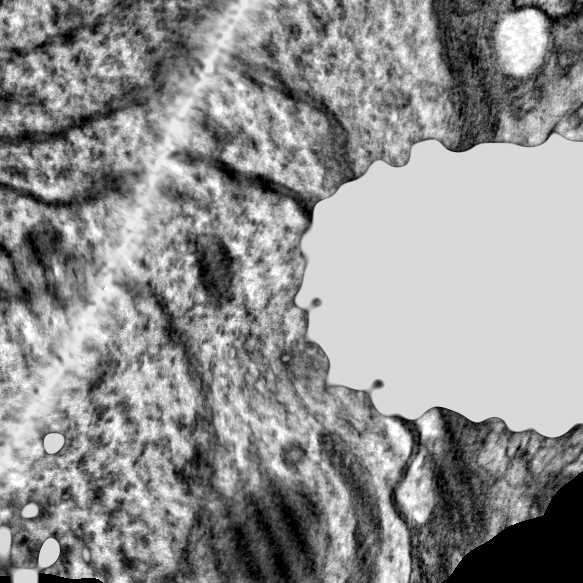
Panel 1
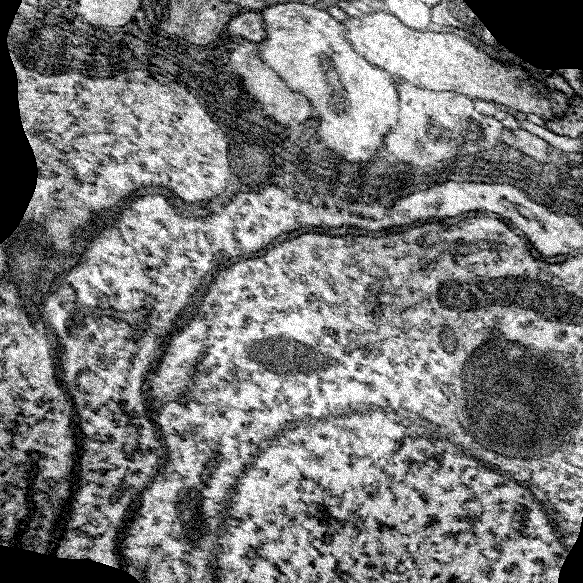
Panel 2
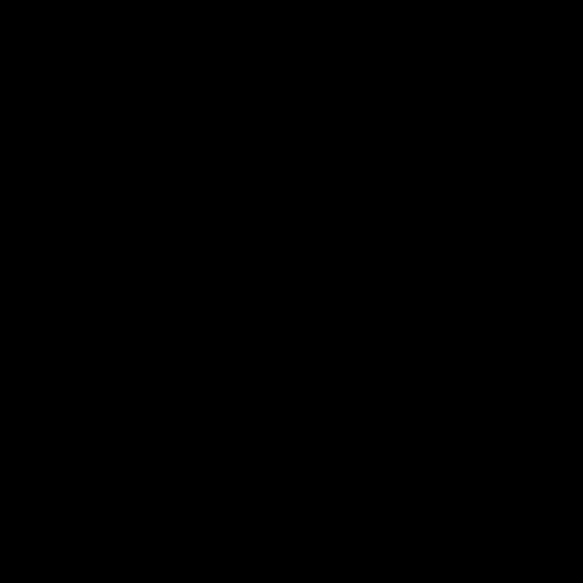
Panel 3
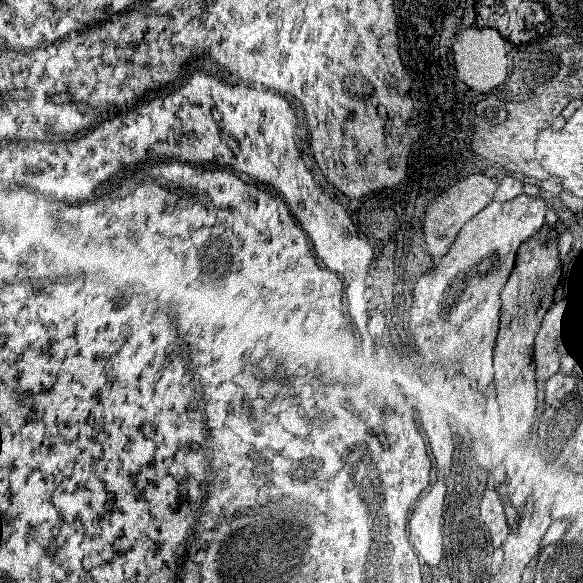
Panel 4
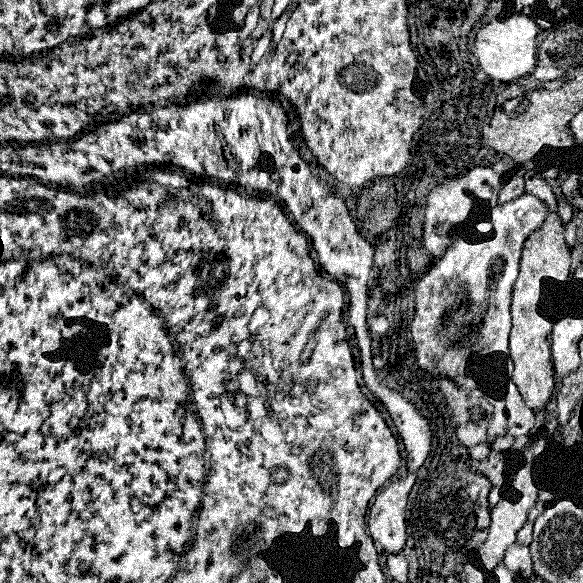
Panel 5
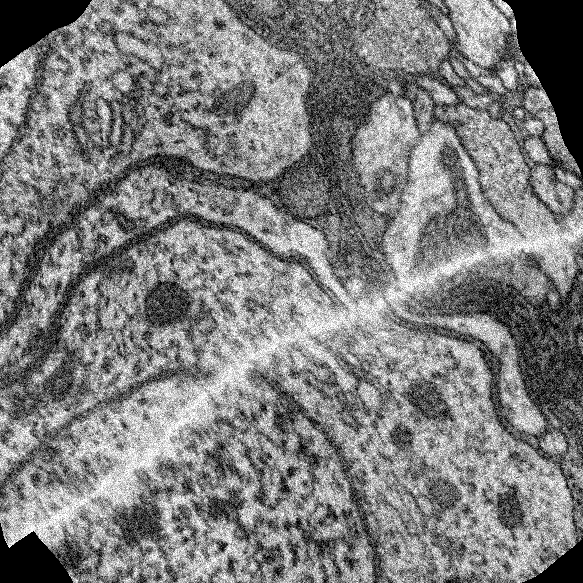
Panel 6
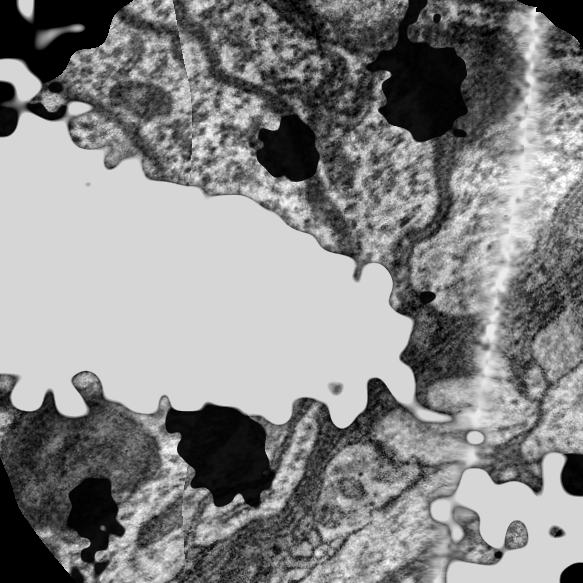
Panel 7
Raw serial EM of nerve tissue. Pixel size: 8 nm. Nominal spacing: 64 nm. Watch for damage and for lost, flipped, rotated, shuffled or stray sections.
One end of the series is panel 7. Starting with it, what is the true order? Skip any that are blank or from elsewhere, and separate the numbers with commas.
7, 2, 1, 4, 5, 6

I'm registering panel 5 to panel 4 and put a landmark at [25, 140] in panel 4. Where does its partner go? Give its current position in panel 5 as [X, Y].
[26, 137]

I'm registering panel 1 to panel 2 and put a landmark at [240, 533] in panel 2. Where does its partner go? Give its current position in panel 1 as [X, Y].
[38, 330]

